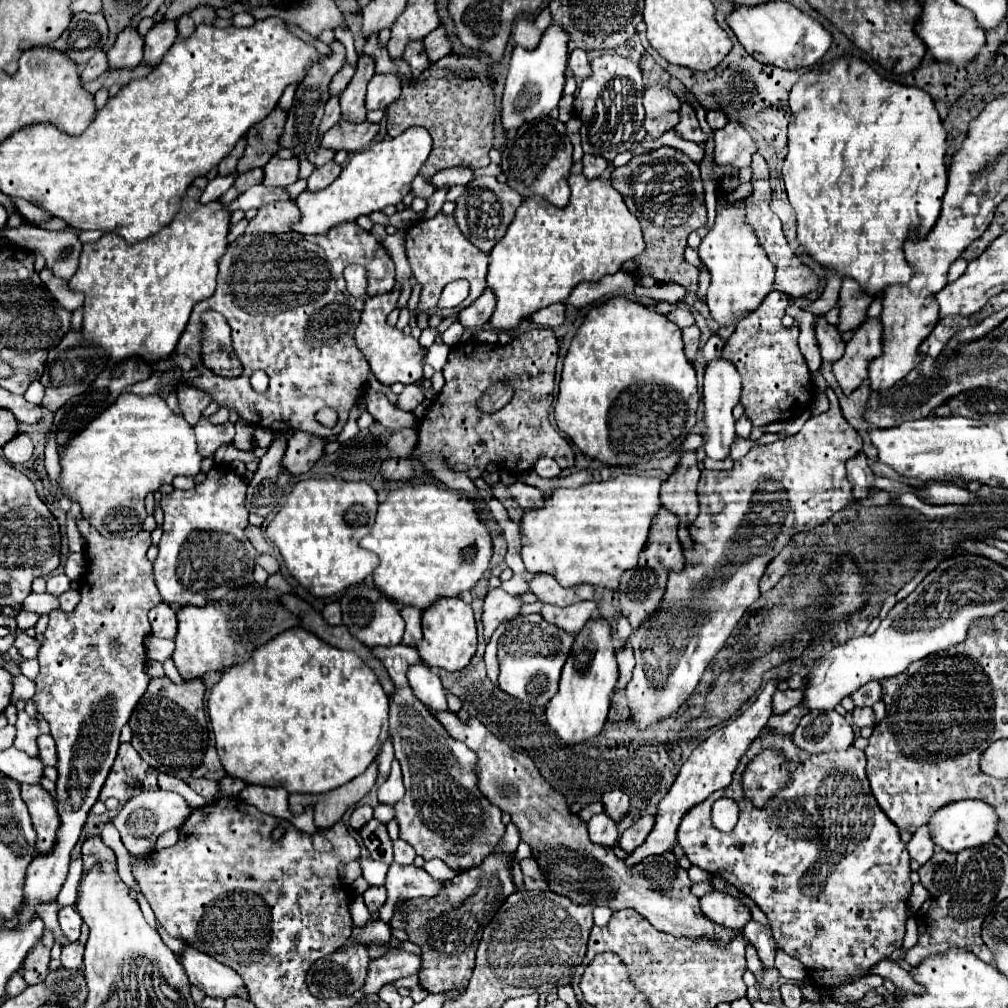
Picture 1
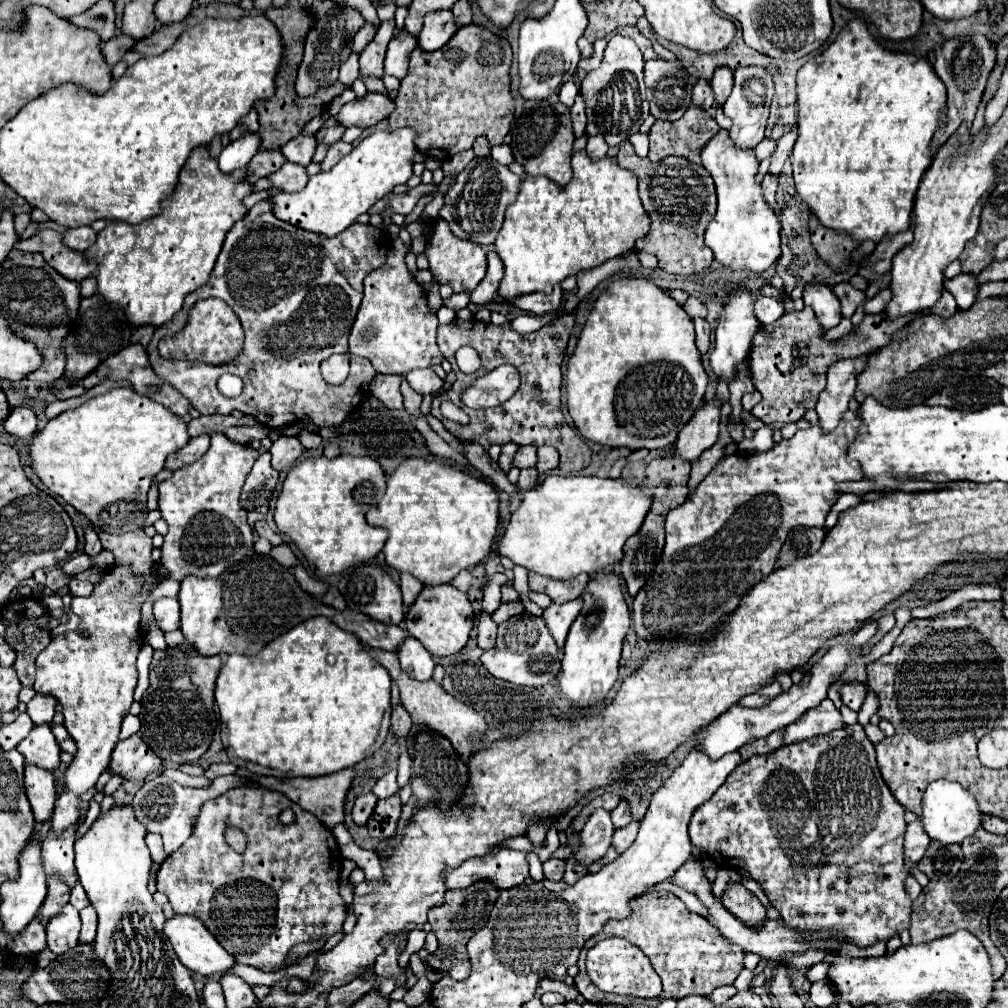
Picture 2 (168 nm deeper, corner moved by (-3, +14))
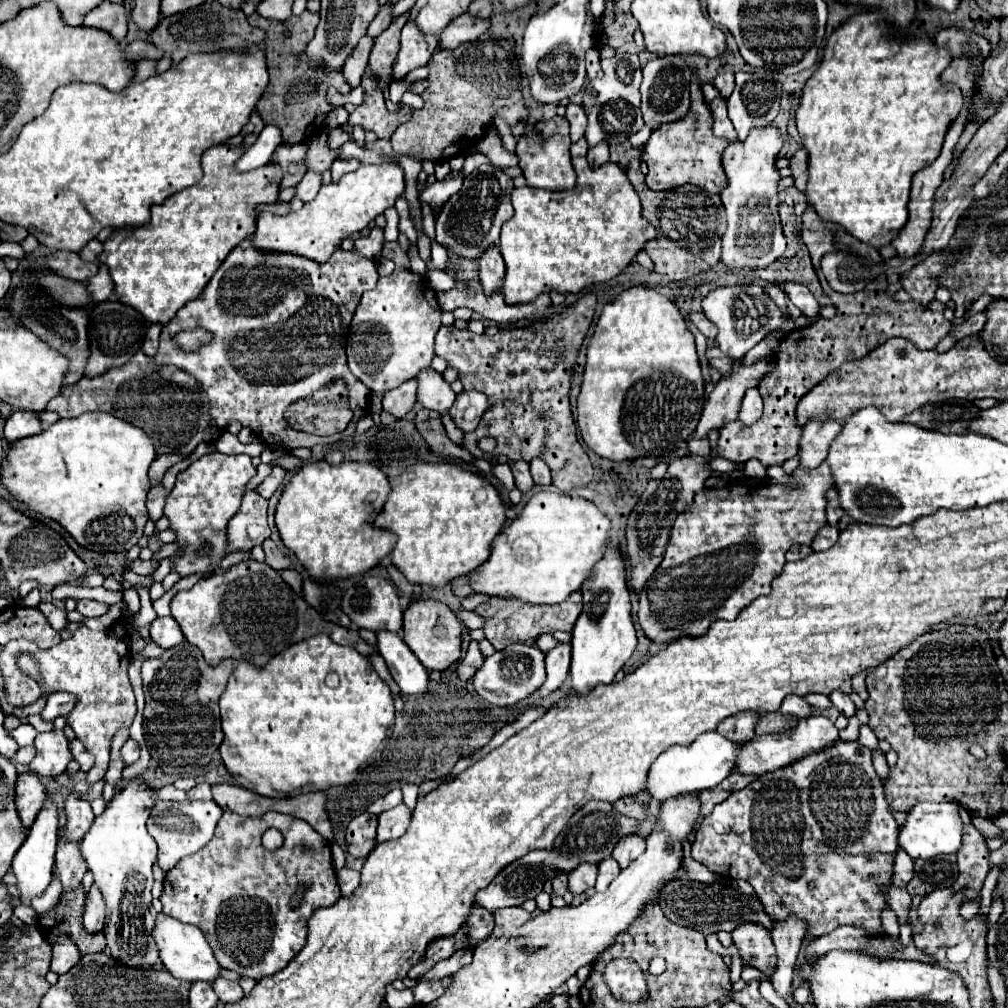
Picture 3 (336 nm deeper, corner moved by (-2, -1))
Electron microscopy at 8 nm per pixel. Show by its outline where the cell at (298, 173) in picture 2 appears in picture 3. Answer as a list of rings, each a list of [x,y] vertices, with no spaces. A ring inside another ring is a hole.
[[[308,171],[308,173],[304,175],[304,179],[300,181],[300,185],[296,187],[296,189],[298,189],[296,197],[302,199],[304,203],[308,203],[308,201],[312,201],[312,199],[318,195],[320,187],[322,187],[322,173],[318,173],[318,171]]]

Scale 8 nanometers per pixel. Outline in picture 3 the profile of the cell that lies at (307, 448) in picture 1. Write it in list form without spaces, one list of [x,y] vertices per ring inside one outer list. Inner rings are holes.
[[[272,467],[272,473],[256,487],[256,491],[258,491],[264,499],[270,499],[270,497],[274,495],[274,491],[278,489],[278,485],[282,483],[284,475],[286,475],[286,471],[284,471],[282,467]]]

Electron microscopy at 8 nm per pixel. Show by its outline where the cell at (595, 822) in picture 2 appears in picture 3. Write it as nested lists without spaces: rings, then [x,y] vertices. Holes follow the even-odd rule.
[[[584,865],[584,867],[578,867],[576,871],[572,871],[572,875],[568,875],[568,879],[570,879],[568,889],[570,889],[574,895],[586,893],[590,887],[594,887],[596,871],[598,871],[596,865]]]

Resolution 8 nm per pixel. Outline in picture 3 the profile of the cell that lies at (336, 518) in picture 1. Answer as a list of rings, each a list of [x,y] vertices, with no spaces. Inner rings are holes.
[[[306,463],[284,487],[276,507],[276,527],[282,543],[300,559],[312,579],[354,577],[376,567],[396,545],[392,531],[374,527],[374,519],[382,511],[388,495],[388,477],[372,463]]]

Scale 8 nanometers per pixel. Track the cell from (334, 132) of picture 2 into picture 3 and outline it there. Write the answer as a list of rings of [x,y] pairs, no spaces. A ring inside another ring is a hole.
[[[336,127],[336,129],[332,129],[330,135],[328,135],[328,145],[330,145],[332,149],[340,149],[346,141],[350,141],[350,135],[348,135],[348,131],[346,131],[344,127]]]

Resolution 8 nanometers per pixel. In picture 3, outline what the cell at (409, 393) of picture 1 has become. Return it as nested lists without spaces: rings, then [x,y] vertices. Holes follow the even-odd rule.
[[[430,369],[420,371],[418,375],[418,403],[426,409],[434,409],[438,413],[444,413],[452,407],[456,399],[456,393],[452,391],[450,383],[444,381],[442,373]]]

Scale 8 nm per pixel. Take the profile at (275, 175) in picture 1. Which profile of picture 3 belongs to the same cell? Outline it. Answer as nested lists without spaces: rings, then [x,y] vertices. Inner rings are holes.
[[[320,133],[310,141],[310,149],[306,155],[306,167],[322,173],[322,171],[330,169],[330,165],[338,157],[340,157],[340,149],[330,149],[326,143],[326,133]]]

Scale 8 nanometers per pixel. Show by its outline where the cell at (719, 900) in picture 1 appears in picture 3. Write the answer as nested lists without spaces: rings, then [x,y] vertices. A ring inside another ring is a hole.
[[[744,923],[732,931],[734,945],[746,965],[762,971],[766,977],[776,969],[776,949],[770,939],[770,931],[756,927],[754,923]]]

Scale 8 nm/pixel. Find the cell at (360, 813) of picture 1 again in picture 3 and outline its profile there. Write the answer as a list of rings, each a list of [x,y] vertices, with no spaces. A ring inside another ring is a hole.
[[[360,813],[348,823],[346,849],[352,857],[366,857],[376,847],[378,817],[372,813]]]

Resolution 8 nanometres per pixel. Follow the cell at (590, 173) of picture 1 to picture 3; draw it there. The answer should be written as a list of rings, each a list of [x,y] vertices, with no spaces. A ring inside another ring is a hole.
[[[598,143],[598,145],[594,145],[594,147],[590,147],[588,149],[588,163],[590,163],[590,167],[600,167],[600,165],[604,165],[606,161],[608,161],[608,157],[610,157],[610,147],[608,147],[608,143]]]

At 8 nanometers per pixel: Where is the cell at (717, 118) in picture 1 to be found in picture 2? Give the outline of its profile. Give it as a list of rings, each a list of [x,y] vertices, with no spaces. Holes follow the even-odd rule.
[[[725,66],[717,68],[717,72],[711,80],[711,88],[713,88],[713,94],[715,94],[715,102],[719,106],[723,106],[725,100],[729,98],[729,94],[731,94],[731,88],[733,88],[733,72]]]

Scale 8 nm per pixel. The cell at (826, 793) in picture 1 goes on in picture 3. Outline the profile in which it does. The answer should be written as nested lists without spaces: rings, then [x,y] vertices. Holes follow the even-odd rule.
[[[838,741],[838,743],[834,743],[832,747],[828,747],[828,749],[820,751],[820,753],[806,755],[804,759],[798,759],[796,763],[792,763],[792,765],[788,765],[784,769],[762,775],[760,779],[756,779],[748,787],[744,787],[744,791],[736,791],[736,795],[730,795],[724,803],[718,803],[714,807],[714,811],[702,821],[702,825],[700,825],[698,833],[696,833],[696,839],[692,843],[692,859],[706,865],[716,875],[722,873],[726,877],[730,875],[732,879],[748,881],[754,887],[756,895],[760,897],[764,909],[768,911],[768,915],[772,915],[774,921],[784,921],[790,915],[798,915],[800,919],[804,919],[808,923],[808,935],[812,935],[812,937],[826,935],[828,931],[834,931],[840,925],[864,927],[870,935],[874,935],[874,933],[882,931],[880,913],[886,907],[886,899],[884,899],[878,885],[890,885],[892,863],[894,863],[894,855],[898,851],[896,831],[900,831],[900,827],[894,821],[890,805],[884,799],[884,785],[878,779],[874,767],[872,767],[872,753],[868,751],[868,747],[860,745],[858,741]]]

